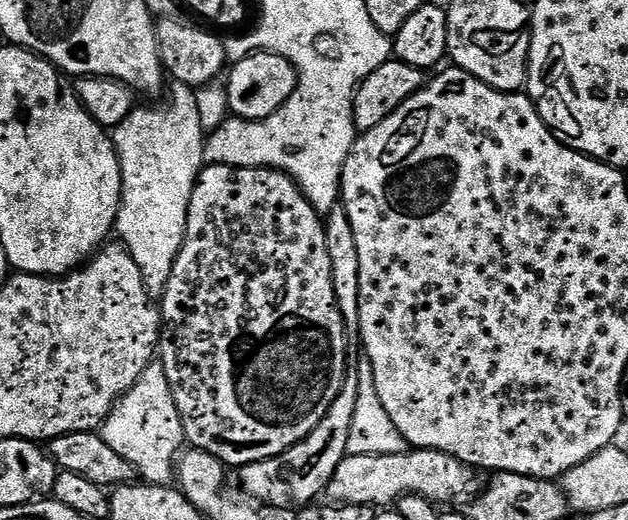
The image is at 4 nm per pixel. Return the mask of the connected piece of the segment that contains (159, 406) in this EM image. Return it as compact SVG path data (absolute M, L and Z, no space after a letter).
M152 360L151 364L145 367L145 371L141 371L141 375L137 379L137 383L133 383L133 387L129 387L129 391L127 393L124 393L123 396L120 397L118 401L116 401L113 408L111 408L111 414L109 414L109 416L107 416L103 421L101 432L103 438L105 439L105 443L109 447L113 447L113 451L117 451L117 455L122 455L124 459L129 459L129 463L133 463L136 474L138 474L138 476L142 478L144 482L167 483L176 476L177 465L175 460L176 458L178 458L181 450L184 448L185 438L183 435L183 428L181 427L181 415L179 414L179 412L177 411L177 407L173 403L173 391L169 391L169 379L165 379L163 364L161 364L159 360Z

